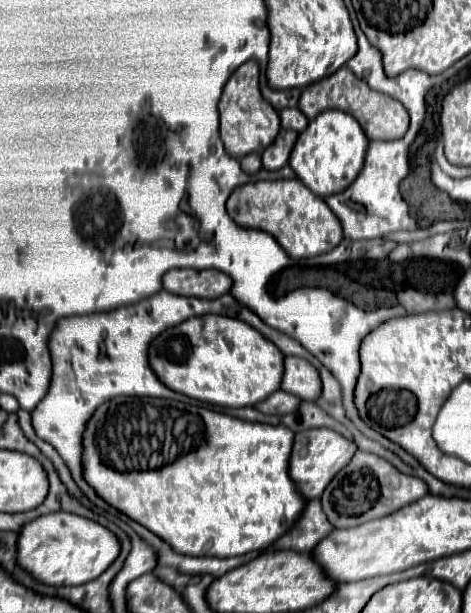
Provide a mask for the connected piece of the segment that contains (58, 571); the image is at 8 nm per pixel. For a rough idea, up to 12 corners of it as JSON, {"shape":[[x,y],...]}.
{"shape":[[75,513],[19,531],[19,565],[47,585],[93,581],[119,553]]}

